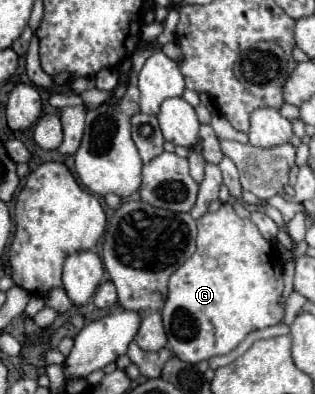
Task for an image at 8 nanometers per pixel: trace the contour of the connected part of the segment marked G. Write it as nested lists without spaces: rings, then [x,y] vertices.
[[[223,204],[217,212],[201,216],[197,228],[197,252],[171,274],[169,296],[161,310],[169,348],[189,364],[229,354],[249,332],[279,324],[285,310],[279,304],[281,260],[249,218],[237,216],[231,204]]]

